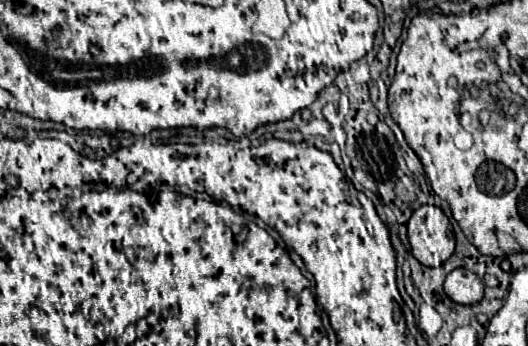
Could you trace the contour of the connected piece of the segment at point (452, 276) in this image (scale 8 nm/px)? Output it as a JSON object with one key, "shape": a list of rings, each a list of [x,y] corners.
{"shape":[[[456,268],[446,276],[444,292],[456,302],[456,304],[476,304],[484,296],[484,284],[466,268]]]}

